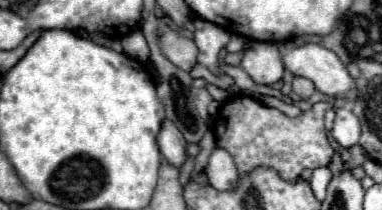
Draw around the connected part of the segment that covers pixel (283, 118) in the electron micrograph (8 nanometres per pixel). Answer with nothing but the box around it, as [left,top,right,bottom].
[213,94,333,180]

